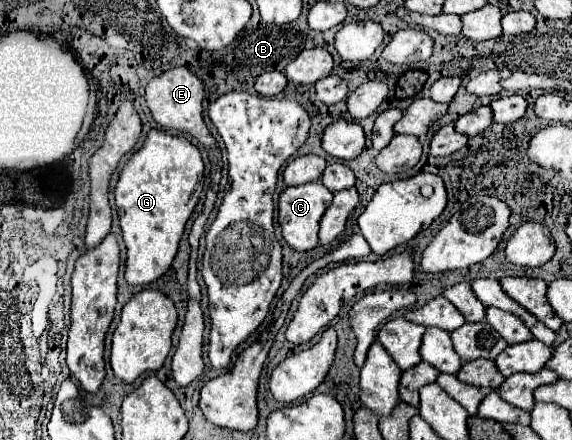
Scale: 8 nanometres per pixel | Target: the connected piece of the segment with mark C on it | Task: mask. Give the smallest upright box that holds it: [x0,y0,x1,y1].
[278,183,332,251]

